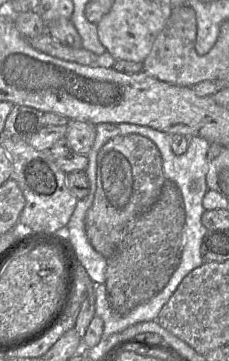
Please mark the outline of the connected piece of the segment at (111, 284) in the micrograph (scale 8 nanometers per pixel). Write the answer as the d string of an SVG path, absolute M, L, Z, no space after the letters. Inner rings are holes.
M101 123L96 125L95 129L96 138L91 151L87 155L88 167L85 170L89 183L91 183L89 193L94 193L92 205L85 217L85 231L93 248L107 259L105 285L109 306L117 316L127 319L128 327L130 327L140 322L157 320L162 307L174 294L181 281L204 262L201 255L201 246L208 230L202 224L202 215L205 211L203 197L208 190L206 174L208 172L207 153L210 143L202 137L191 137L187 151L184 154L177 155L171 148L171 135L148 126L130 123Z

